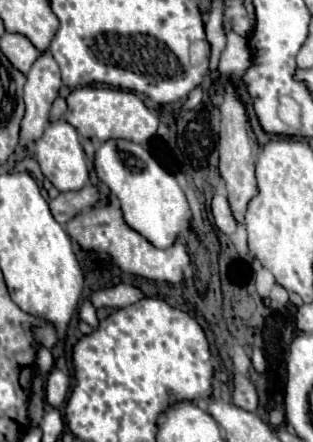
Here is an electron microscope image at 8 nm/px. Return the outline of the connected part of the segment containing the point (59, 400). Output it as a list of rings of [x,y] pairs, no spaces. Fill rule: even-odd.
[[[51,370],[47,382],[45,382],[45,400],[53,408],[63,408],[69,392],[69,376],[61,370]]]

